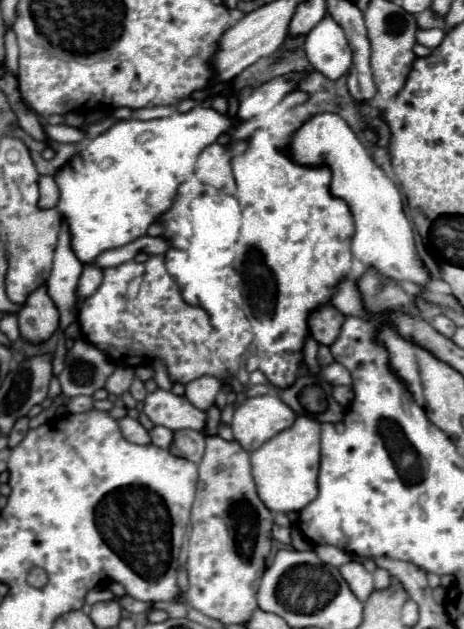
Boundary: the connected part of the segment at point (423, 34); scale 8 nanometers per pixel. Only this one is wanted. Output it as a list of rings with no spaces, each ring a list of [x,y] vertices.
[[[418,29],[416,33],[416,41],[428,49],[436,49],[444,39],[444,31],[442,29]]]

